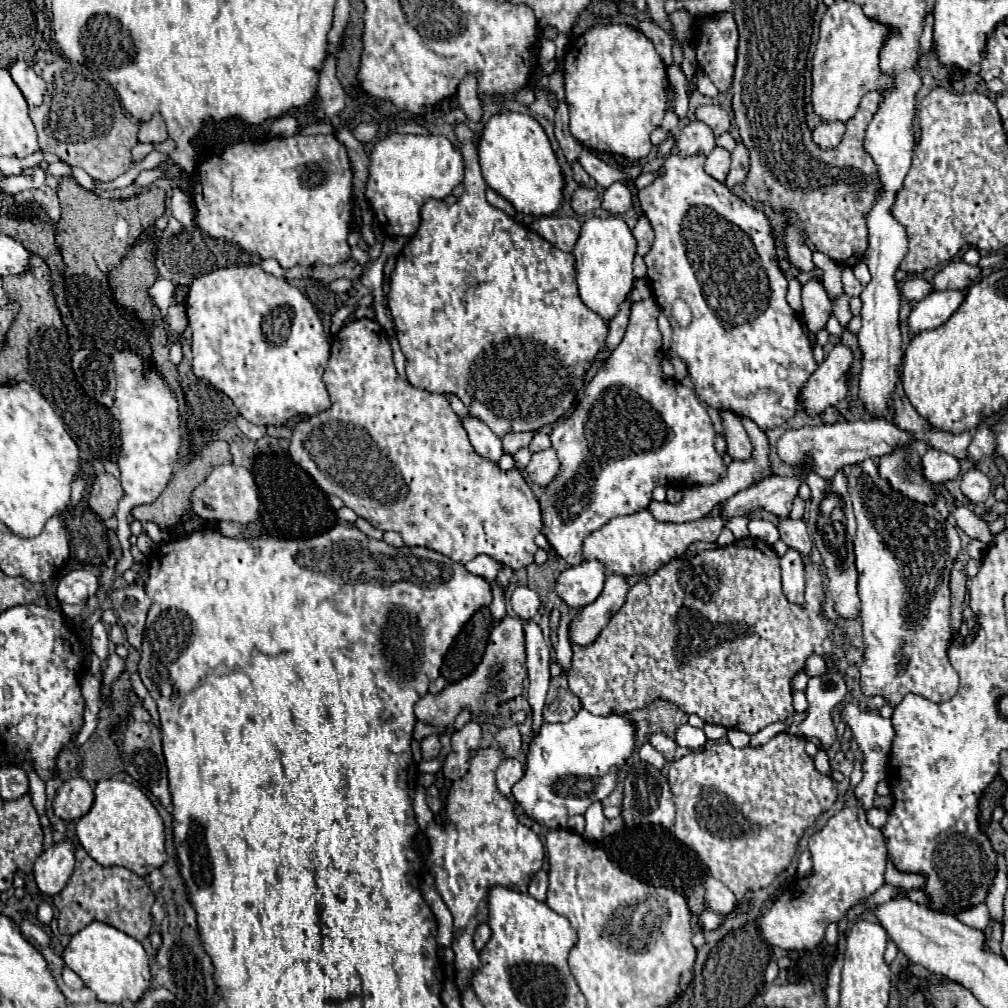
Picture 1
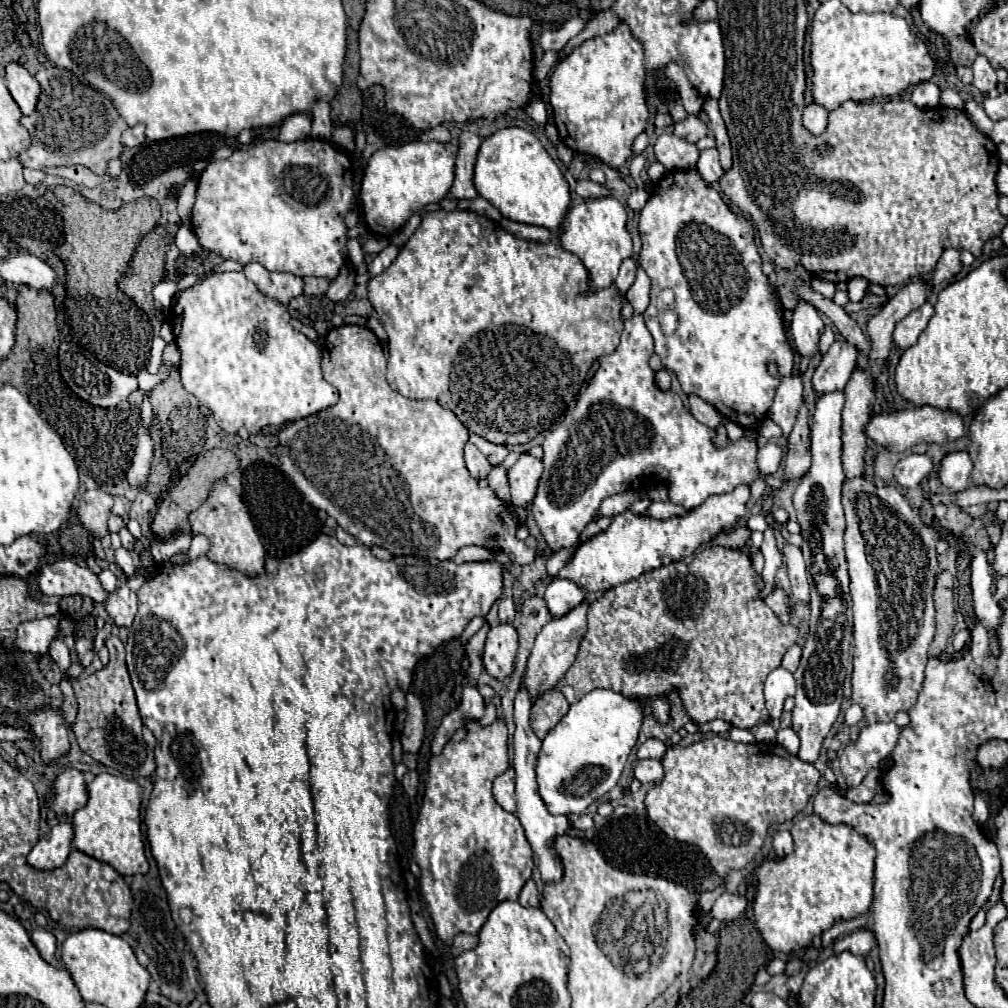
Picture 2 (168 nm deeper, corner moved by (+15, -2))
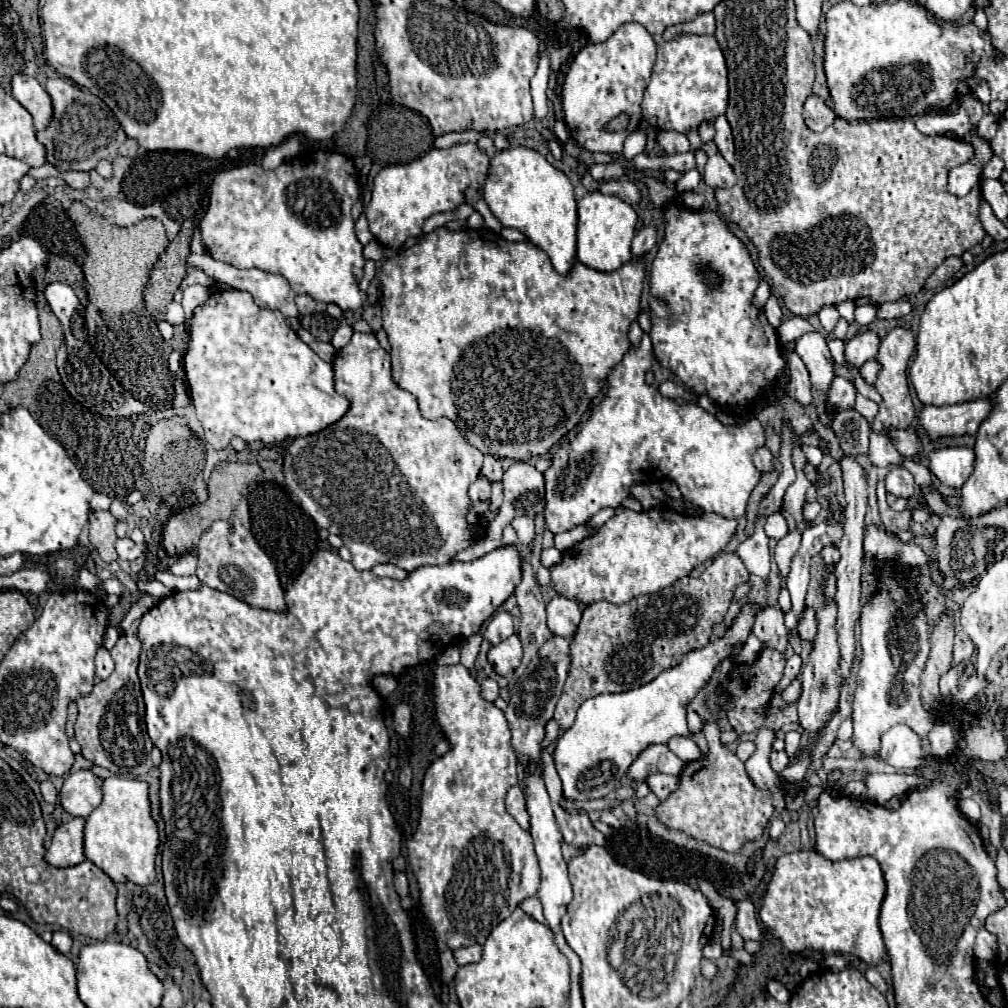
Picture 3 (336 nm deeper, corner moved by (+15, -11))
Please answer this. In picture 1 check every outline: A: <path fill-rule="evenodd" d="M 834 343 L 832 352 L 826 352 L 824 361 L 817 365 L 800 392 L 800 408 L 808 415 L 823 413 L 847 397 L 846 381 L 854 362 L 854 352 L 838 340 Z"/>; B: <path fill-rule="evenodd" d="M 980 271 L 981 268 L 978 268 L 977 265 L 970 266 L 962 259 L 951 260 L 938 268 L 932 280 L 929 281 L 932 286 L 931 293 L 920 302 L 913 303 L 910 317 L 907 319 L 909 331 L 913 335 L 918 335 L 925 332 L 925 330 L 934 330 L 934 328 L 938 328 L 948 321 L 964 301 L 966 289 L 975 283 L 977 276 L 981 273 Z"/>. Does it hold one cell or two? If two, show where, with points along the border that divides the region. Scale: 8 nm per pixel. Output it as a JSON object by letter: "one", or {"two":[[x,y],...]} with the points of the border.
{"A":"one","B":{"two":[[932,291],[957,289],[964,293]]}}

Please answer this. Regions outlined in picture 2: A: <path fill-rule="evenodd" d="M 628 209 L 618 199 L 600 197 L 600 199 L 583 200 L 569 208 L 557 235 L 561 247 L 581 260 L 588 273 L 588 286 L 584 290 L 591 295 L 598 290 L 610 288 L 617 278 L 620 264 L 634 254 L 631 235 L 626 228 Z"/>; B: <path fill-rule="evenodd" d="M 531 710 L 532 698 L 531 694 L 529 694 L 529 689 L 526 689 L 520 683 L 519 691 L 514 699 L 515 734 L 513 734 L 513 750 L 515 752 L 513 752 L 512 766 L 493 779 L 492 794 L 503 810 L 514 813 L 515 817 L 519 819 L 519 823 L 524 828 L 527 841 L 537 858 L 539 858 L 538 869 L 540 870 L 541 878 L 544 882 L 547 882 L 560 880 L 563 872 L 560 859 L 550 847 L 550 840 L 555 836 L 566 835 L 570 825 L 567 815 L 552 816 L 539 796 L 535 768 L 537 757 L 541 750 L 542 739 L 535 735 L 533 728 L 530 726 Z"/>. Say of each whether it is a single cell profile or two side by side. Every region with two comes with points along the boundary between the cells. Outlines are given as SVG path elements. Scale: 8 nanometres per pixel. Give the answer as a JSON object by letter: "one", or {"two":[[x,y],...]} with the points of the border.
{"A":"one","B":{"two":[[512,766],[516,803],[514,813]]}}

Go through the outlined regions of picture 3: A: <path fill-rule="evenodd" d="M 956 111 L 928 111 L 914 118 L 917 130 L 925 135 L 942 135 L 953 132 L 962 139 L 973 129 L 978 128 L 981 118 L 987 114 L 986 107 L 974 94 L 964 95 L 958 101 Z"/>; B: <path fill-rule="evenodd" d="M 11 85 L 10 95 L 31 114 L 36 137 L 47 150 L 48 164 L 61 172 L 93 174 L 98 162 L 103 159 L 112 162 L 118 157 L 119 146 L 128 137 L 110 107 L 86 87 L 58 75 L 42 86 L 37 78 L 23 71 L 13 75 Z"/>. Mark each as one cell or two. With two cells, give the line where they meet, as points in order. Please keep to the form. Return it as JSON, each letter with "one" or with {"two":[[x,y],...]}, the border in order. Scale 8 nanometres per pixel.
{"A":"one","B":{"two":[[44,86],[52,102],[53,114],[50,123],[36,132]]}}

